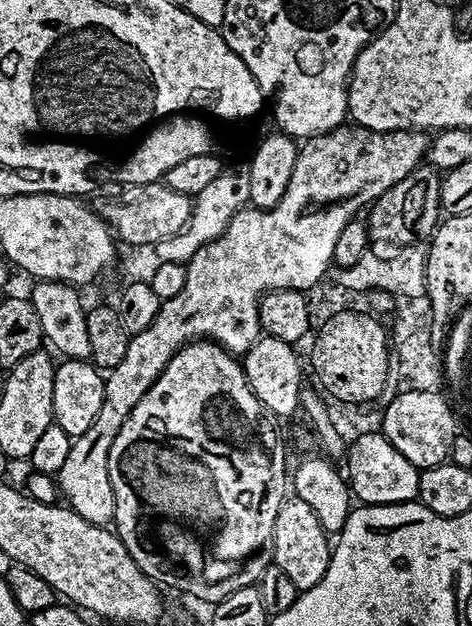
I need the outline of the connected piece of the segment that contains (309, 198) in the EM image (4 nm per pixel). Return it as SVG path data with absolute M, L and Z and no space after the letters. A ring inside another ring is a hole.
M341 126L321 136L307 137L299 145L294 174L290 174L290 183L286 186L286 194L278 198L273 208L253 208L245 206L230 218L229 225L222 234L210 242L206 242L186 263L186 286L174 298L161 303L158 314L154 314L154 322L146 326L126 346L126 355L122 362L107 373L104 381L104 397L102 410L98 410L98 418L81 436L75 437L70 446L70 454L66 454L66 462L62 462L54 479L59 495L66 499L67 507L73 508L86 522L108 526L116 519L116 499L114 486L110 486L108 459L110 446L114 446L114 438L118 438L118 430L122 430L122 422L142 402L142 394L154 386L162 370L174 358L174 354L186 344L201 338L221 344L233 354L249 352L262 335L260 327L260 299L266 292L277 292L283 288L292 288L296 292L307 293L309 288L319 285L329 275L333 267L334 246L338 236L346 224L357 215L359 208L367 209L390 186L402 182L415 168L421 167L427 157L430 136L427 131L398 130L397 132L375 132L359 126Z

